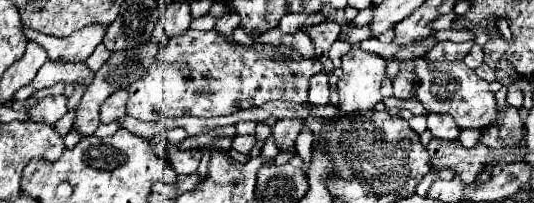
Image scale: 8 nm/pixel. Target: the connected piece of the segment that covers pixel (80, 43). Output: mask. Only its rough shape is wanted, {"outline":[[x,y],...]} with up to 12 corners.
{"outline":[[27,26],[27,38],[51,60],[85,62],[103,40],[107,26],[85,26],[55,38]]}

